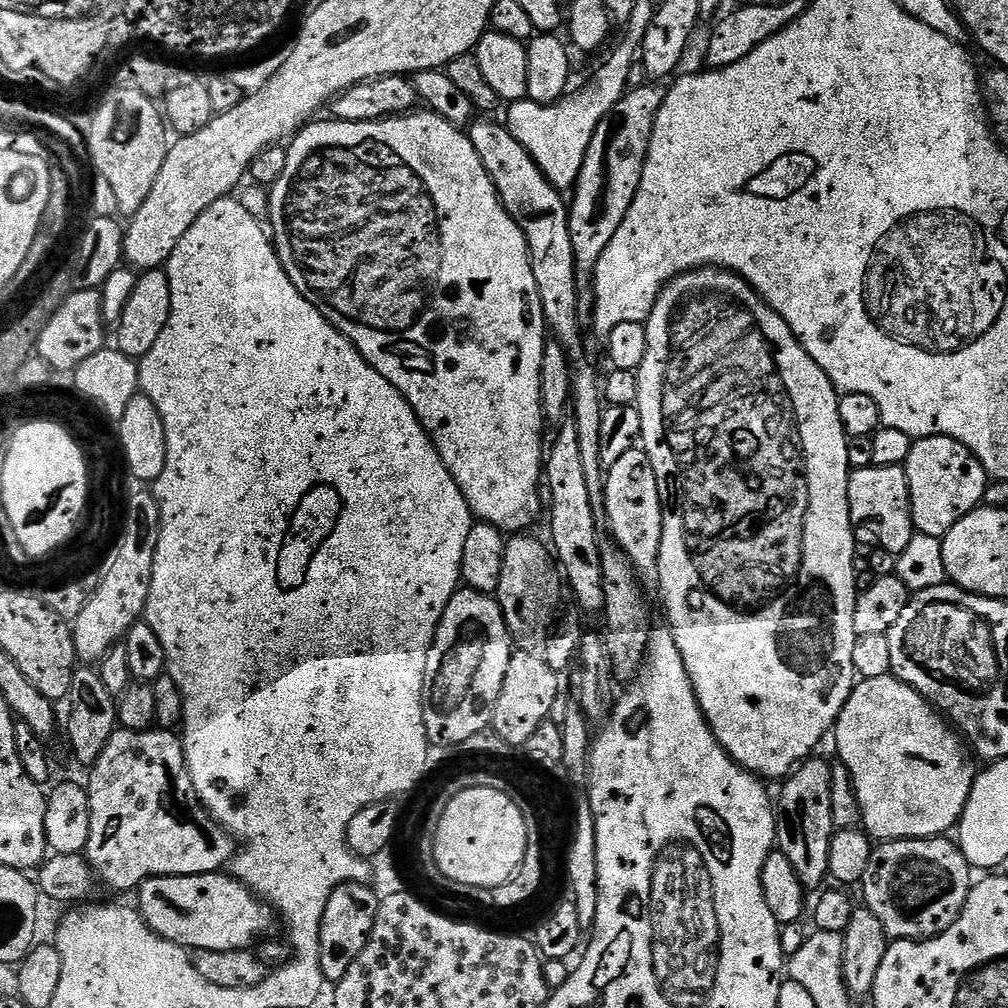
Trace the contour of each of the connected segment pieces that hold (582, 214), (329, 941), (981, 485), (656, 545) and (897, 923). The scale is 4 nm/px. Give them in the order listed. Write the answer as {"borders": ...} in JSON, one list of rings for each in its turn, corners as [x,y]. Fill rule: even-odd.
{"borders":[[[[660,86],[636,87],[640,88],[633,87],[625,91],[624,97],[609,110],[603,122],[594,130],[594,138],[590,138],[582,170],[570,192],[572,200],[570,196],[568,225],[570,242],[574,242],[576,280],[580,284],[578,318],[584,326],[591,325],[594,320],[596,263],[598,258],[602,258],[606,246],[610,246],[610,238],[618,234],[618,226],[622,226],[634,202],[636,191],[642,182],[642,170],[646,166],[650,138],[654,134],[654,122],[658,118],[658,110],[662,110],[666,95],[665,89]]],[[[368,882],[343,884],[330,894],[330,902],[326,902],[326,914],[322,914],[320,923],[320,965],[325,981],[335,986],[339,980],[346,978],[350,966],[366,946],[370,934],[374,930],[376,915],[380,909],[381,897]]],[[[927,436],[913,443],[903,464],[912,503],[912,527],[916,532],[943,537],[966,514],[984,504],[990,477],[969,448],[949,436]]],[[[643,447],[631,448],[612,468],[607,469],[604,481],[608,511],[607,527],[612,527],[615,543],[621,552],[632,562],[637,573],[655,573],[656,559],[660,553],[662,542],[662,526],[664,525],[664,508],[660,504],[658,494],[658,478],[650,466],[650,458]]],[[[947,835],[931,836],[930,838],[922,838],[921,840],[885,840],[873,851],[870,858],[870,866],[866,870],[862,881],[862,889],[864,888],[863,903],[878,918],[878,922],[882,922],[882,926],[886,930],[889,941],[894,940],[932,940],[938,934],[942,934],[946,930],[950,930],[950,926],[954,926],[954,922],[962,914],[962,910],[966,906],[966,898],[970,894],[974,883],[974,869],[968,860],[962,854],[959,843],[955,839],[949,838]]]]}

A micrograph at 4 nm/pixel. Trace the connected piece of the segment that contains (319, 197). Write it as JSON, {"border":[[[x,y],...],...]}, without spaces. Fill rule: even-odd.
{"border":[[[420,111],[390,116],[386,120],[346,122],[327,118],[305,124],[291,137],[287,145],[286,170],[282,170],[282,178],[270,188],[270,236],[276,257],[282,262],[290,282],[294,282],[296,289],[358,349],[364,361],[406,398],[418,422],[432,439],[446,470],[450,470],[454,482],[458,482],[473,517],[505,534],[520,534],[531,529],[528,527],[540,512],[542,473],[546,468],[546,421],[540,397],[540,371],[546,343],[544,307],[534,282],[526,238],[500,204],[500,195],[486,174],[486,166],[482,158],[478,158],[478,150],[474,150],[467,131],[451,124],[437,112]]]}

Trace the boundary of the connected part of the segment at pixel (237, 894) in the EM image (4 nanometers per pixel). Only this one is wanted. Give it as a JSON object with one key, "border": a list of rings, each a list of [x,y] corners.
{"border":[[[224,870],[193,876],[151,876],[140,885],[138,895],[138,911],[149,928],[182,948],[251,949],[257,938],[271,933],[268,931],[272,928],[272,916],[274,920],[272,905]]]}

